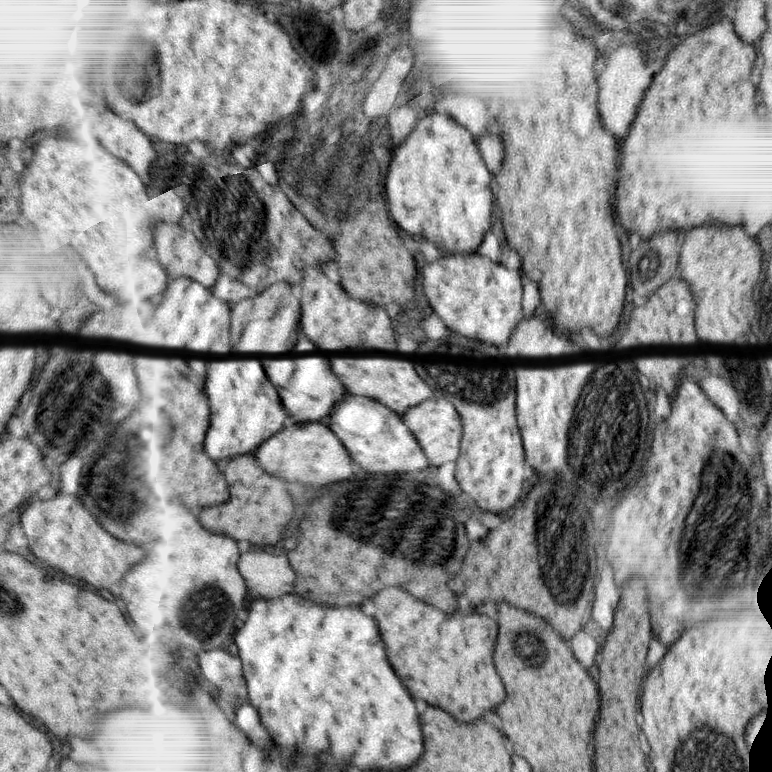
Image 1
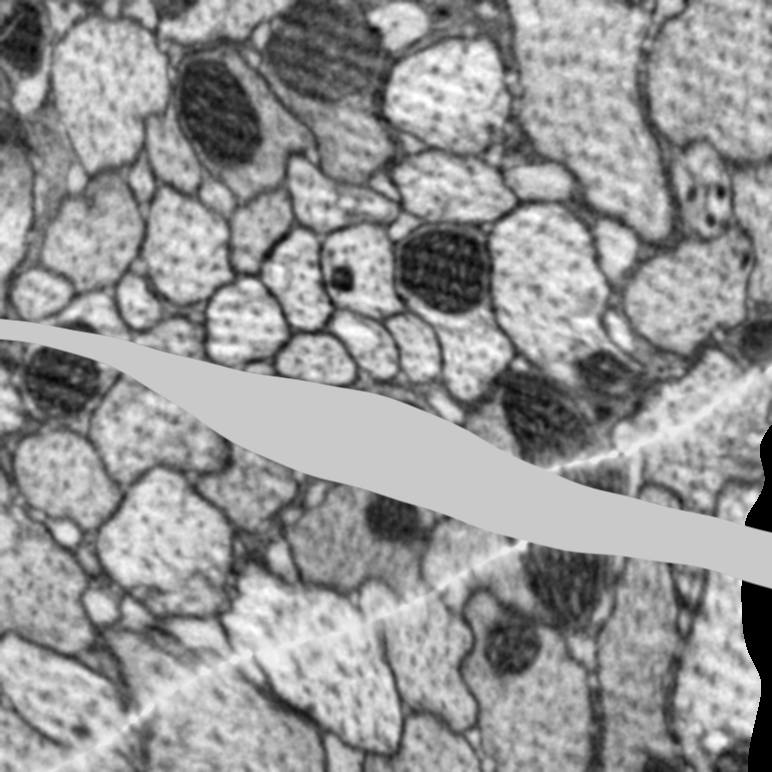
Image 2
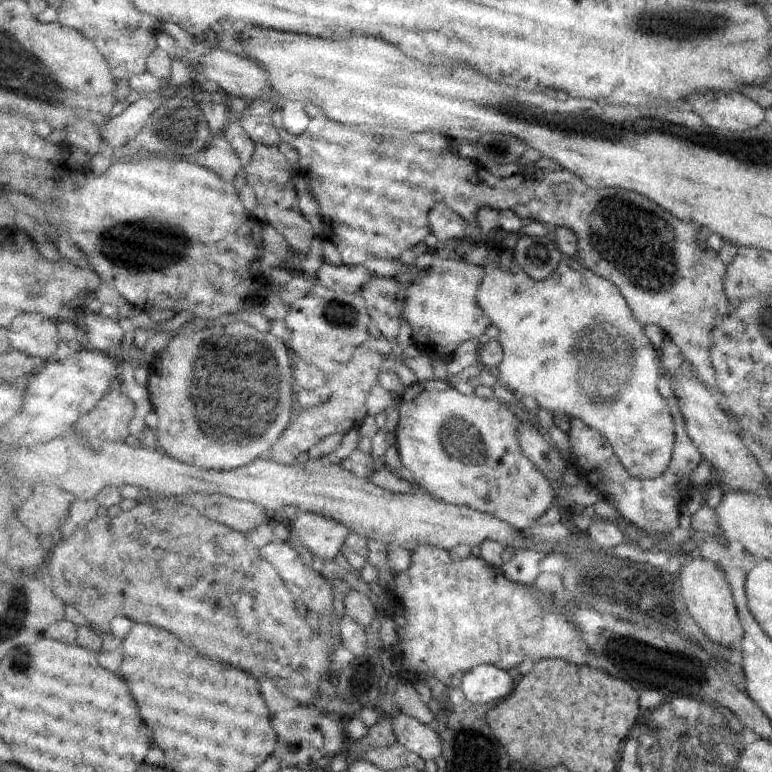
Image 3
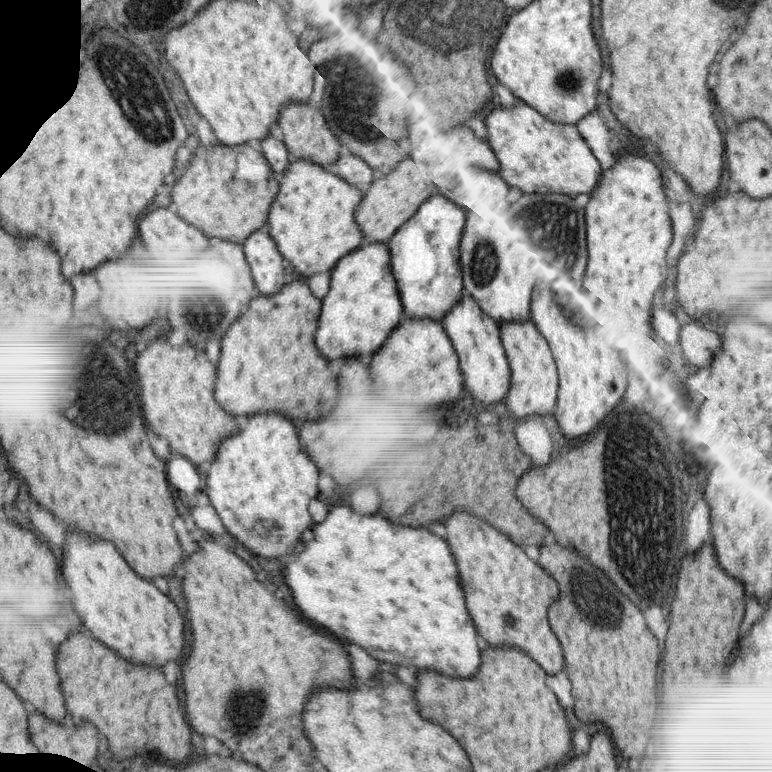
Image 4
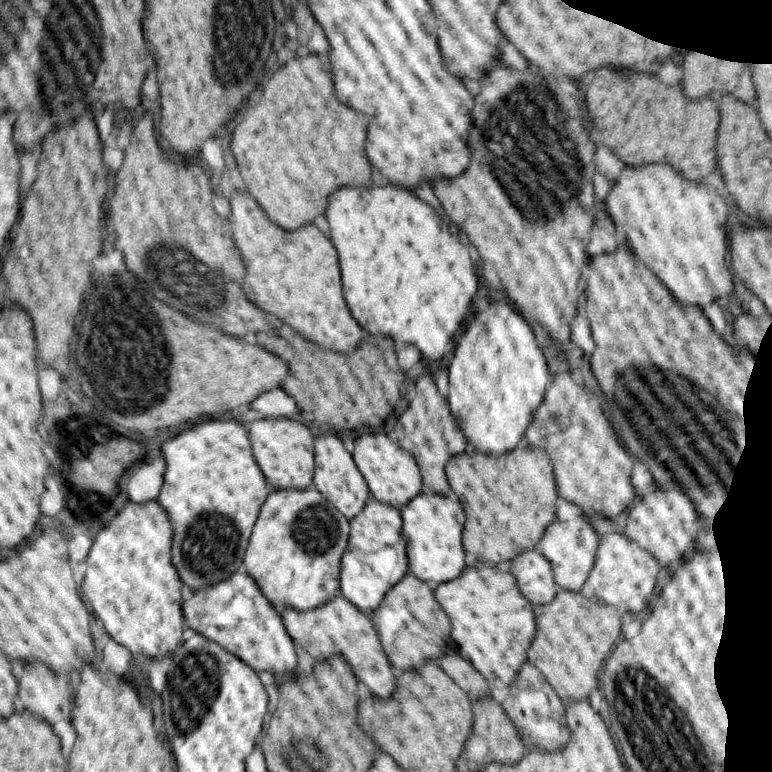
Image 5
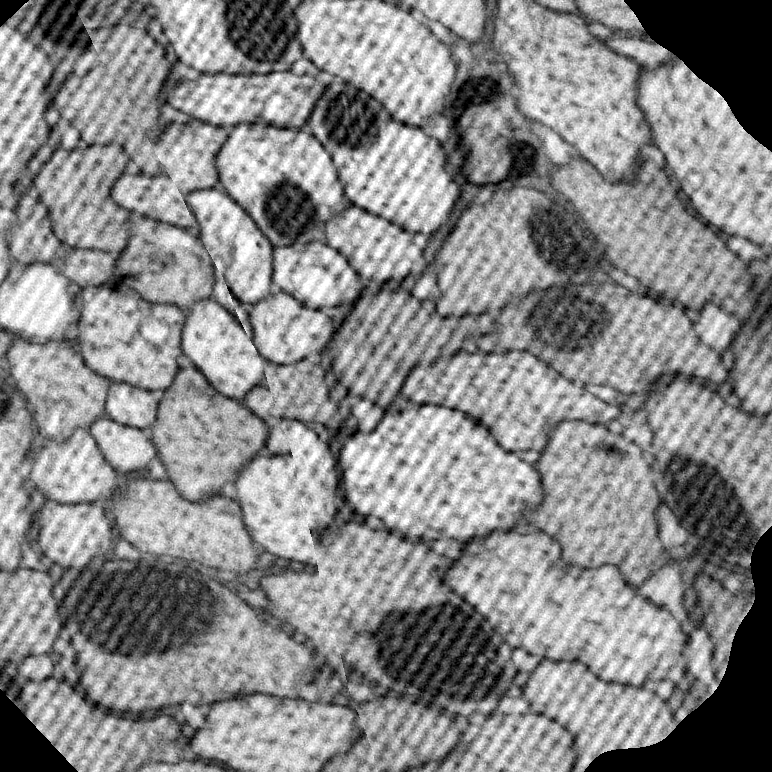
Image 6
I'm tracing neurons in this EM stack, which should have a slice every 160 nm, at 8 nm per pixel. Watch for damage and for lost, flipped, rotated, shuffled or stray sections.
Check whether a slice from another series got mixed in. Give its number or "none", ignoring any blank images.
3

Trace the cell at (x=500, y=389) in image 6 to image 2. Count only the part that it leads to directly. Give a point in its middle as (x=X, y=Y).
(x=424, y=652)

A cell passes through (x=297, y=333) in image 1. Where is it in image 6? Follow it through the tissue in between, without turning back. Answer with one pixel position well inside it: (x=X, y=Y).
(x=166, y=263)

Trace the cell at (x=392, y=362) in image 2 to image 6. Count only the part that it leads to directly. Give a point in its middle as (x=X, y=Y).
(x=316, y=275)

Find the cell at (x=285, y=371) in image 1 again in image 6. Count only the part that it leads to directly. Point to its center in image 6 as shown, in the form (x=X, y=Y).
(x=237, y=250)

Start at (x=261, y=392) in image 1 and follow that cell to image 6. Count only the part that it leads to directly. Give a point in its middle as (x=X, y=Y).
(x=229, y=353)

